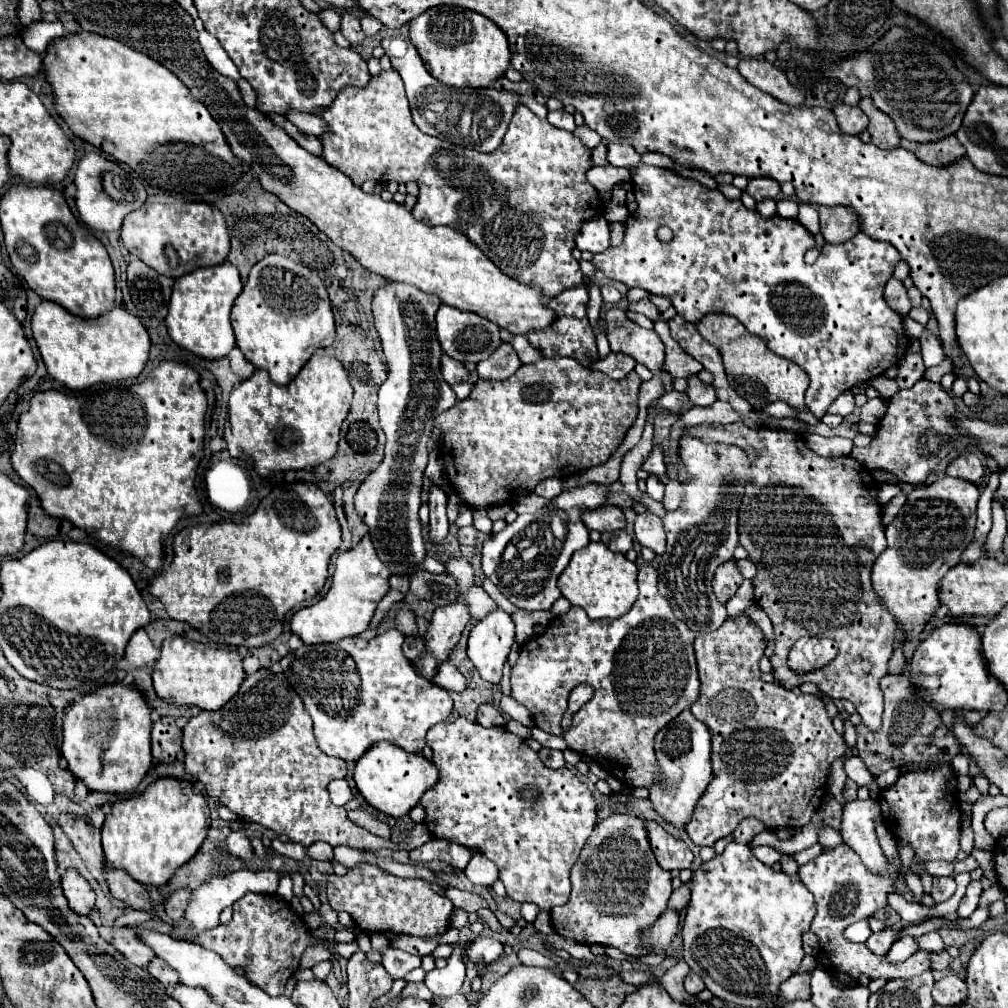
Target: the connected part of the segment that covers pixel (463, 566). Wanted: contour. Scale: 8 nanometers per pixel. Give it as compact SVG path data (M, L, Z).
M460 557L460 559L450 559L450 561L446 563L446 571L448 571L452 577L456 577L460 589L466 589L468 585L474 585L472 565L470 565L464 557Z

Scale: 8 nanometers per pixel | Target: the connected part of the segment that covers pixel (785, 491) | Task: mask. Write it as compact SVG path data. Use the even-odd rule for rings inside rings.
M740 421L732 425L684 427L682 437L684 435L696 437L704 443L738 445L752 461L756 477L758 473L772 475L772 479L764 485L746 485L738 509L738 533L742 537L742 547L748 551L748 559L758 569L756 577L752 579L754 599L766 611L774 627L774 655L770 657L774 681L786 689L794 689L804 683L814 683L828 697L850 701L860 713L862 723L868 725L868 729L880 729L884 705L880 679L888 673L892 639L896 635L896 623L878 601L870 579L876 557L886 549L884 527L880 523L882 507L878 503L880 483L852 455L824 459L808 447L804 435L784 429L770 429L766 425L750 429ZM804 635L832 637L840 645L840 653L838 659L832 661L832 665L820 669L820 673L796 677L796 673L788 669L786 657L792 645Z

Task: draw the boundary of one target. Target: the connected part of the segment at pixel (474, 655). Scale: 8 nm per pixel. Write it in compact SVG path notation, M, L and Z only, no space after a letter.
M490 613L468 637L468 657L484 681L500 683L502 667L514 645L514 621L508 613Z

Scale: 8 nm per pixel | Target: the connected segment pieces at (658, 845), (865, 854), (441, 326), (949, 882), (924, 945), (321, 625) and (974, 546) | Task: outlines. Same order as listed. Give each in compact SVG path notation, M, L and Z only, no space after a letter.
M644 821L644 825L648 829L648 841L656 855L656 861L664 871L676 871L676 869L690 867L692 851L688 849L688 845L684 841L674 839L656 821Z
M856 799L846 803L842 813L840 835L846 841L846 845L862 857L864 865L868 865L872 873L884 873L884 869L888 869L888 861L876 839L876 815L880 815L880 805L876 799Z
M440 305L438 313L436 313L436 335L438 335L442 351L462 363L466 363L466 361L480 363L480 361L488 359L494 353L494 349L502 343L500 329L492 321L488 321L476 313L460 311L460 309L448 307L448 305Z
M934 877L934 881L932 881L932 893L930 895L932 895L932 899L936 903L942 903L942 901L950 899L954 895L954 891L956 891L954 877Z
M932 931L932 933L928 933L928 935L918 937L918 949L924 949L924 951L942 951L942 949L946 949L946 947L944 947L940 935L938 935L936 931Z
M370 535L362 537L358 545L344 551L336 559L336 571L332 577L332 585L324 599L314 603L312 607L304 607L296 611L290 619L292 633L300 635L304 643L334 643L344 637L356 637L368 629L370 619L376 611L380 599L390 591L388 587L390 569L378 559Z
M970 543L968 549L964 549L964 553L960 555L960 561L962 561L962 563L976 563L982 555L984 555L982 545L978 545L978 543Z

